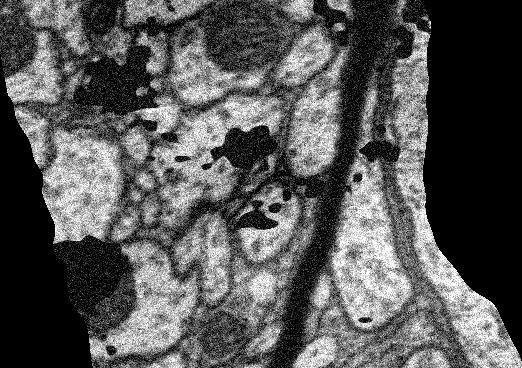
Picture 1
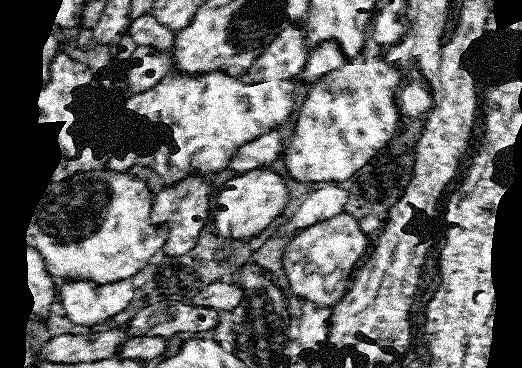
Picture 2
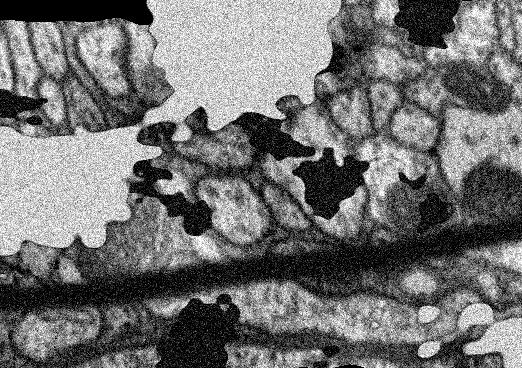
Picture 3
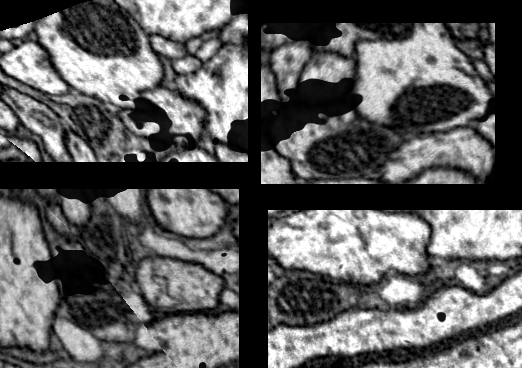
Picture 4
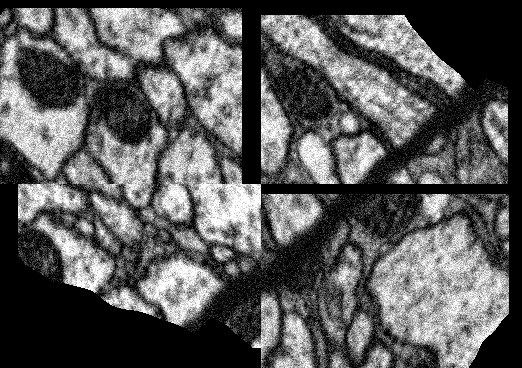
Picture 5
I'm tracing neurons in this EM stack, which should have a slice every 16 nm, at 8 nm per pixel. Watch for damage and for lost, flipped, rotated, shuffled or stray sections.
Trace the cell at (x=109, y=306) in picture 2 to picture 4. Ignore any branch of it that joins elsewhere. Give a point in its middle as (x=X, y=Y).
(x=29, y=63)

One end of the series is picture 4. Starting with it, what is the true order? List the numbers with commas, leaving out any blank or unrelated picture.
4, 3, 1, 5, 2

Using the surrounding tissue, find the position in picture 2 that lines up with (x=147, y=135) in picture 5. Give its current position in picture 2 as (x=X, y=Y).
(x=239, y=51)

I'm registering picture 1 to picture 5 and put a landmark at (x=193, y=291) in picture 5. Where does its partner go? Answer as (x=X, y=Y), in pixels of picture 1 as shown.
(x=91, y=176)

